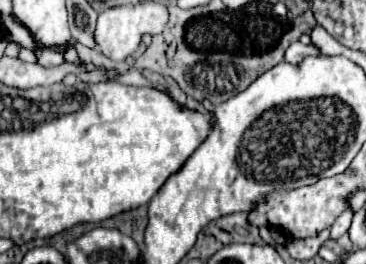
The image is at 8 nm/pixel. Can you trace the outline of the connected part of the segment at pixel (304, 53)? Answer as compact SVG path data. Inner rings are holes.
M296 41L296 43L292 43L292 45L288 47L288 51L286 51L286 61L290 61L290 63L298 65L298 63L300 63L304 57L308 57L308 55L318 57L318 55L320 55L320 49L318 49L314 43L304 45L304 43Z

